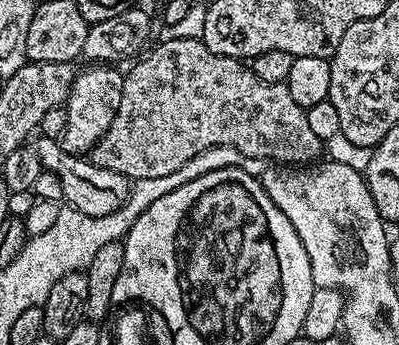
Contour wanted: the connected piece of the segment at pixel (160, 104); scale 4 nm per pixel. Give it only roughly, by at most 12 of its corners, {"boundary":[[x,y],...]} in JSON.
{"boundary":[[166,38],[91,162],[167,177],[212,147],[309,165],[285,82]]}

